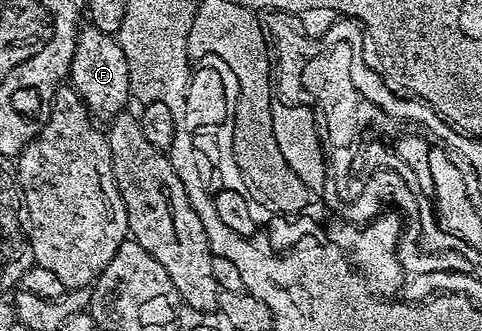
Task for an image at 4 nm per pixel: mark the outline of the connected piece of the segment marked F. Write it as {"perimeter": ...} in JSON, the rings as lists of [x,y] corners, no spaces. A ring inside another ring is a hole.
{"perimeter":[[[85,25],[77,32],[77,44],[75,45],[75,57],[71,61],[68,82],[74,91],[78,91],[81,100],[87,105],[90,115],[94,120],[112,121],[116,115],[122,114],[125,107],[131,103],[131,77],[127,69],[127,57],[123,57],[123,49],[118,45],[114,36],[103,33],[103,29],[92,25]]]}

